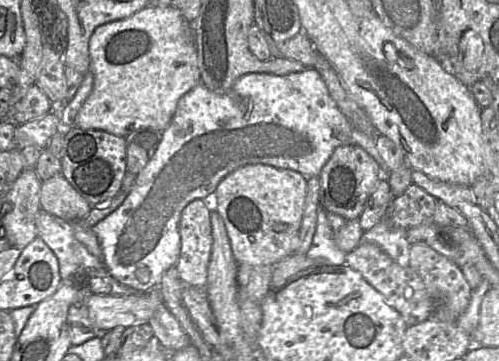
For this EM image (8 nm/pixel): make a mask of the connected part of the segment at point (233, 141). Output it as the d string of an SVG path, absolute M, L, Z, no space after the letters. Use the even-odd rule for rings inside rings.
M314 67L288 75L248 73L240 77L231 90L224 94L212 92L200 83L179 99L171 123L163 131L158 149L137 174L135 184L123 204L92 227L100 242L103 262L114 279L137 292L158 287L164 273L179 260L179 223L182 211L196 199L211 200L218 184L228 174L245 165L267 164L297 171L307 179L319 177L337 147L356 145L378 163L382 175L387 175L386 164L376 148L376 138L349 124ZM143 266L151 271L146 283L141 283L136 276L138 268Z

